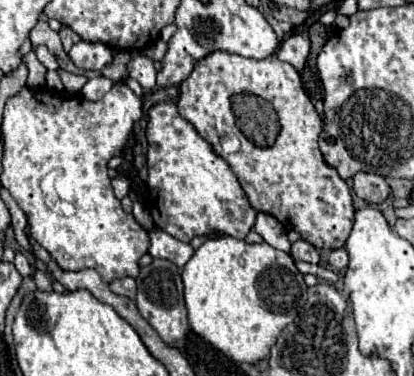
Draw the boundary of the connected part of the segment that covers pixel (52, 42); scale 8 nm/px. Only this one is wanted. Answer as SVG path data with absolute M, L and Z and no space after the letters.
M38 21L38 23L36 23L36 27L30 31L30 41L32 41L34 47L38 47L38 45L46 45L46 47L56 55L56 59L58 59L58 63L60 63L60 67L62 67L64 71L86 75L86 71L78 69L78 67L70 61L70 57L68 57L66 51L62 49L60 35L58 35L56 31L52 31L52 29L48 27L46 21Z

